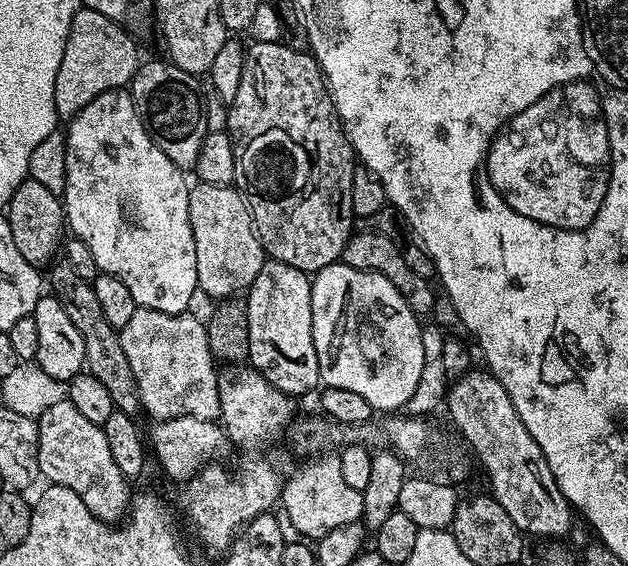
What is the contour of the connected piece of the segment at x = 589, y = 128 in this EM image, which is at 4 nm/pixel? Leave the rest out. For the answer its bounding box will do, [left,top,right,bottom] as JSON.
[485,81,611,231]

